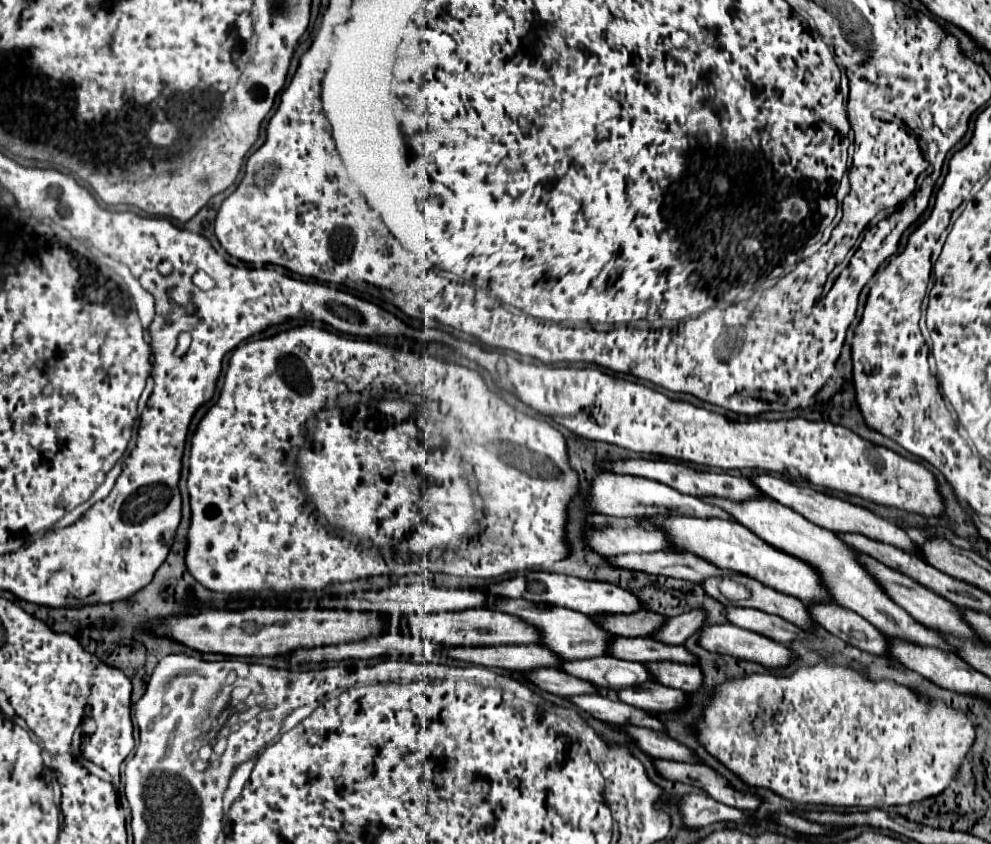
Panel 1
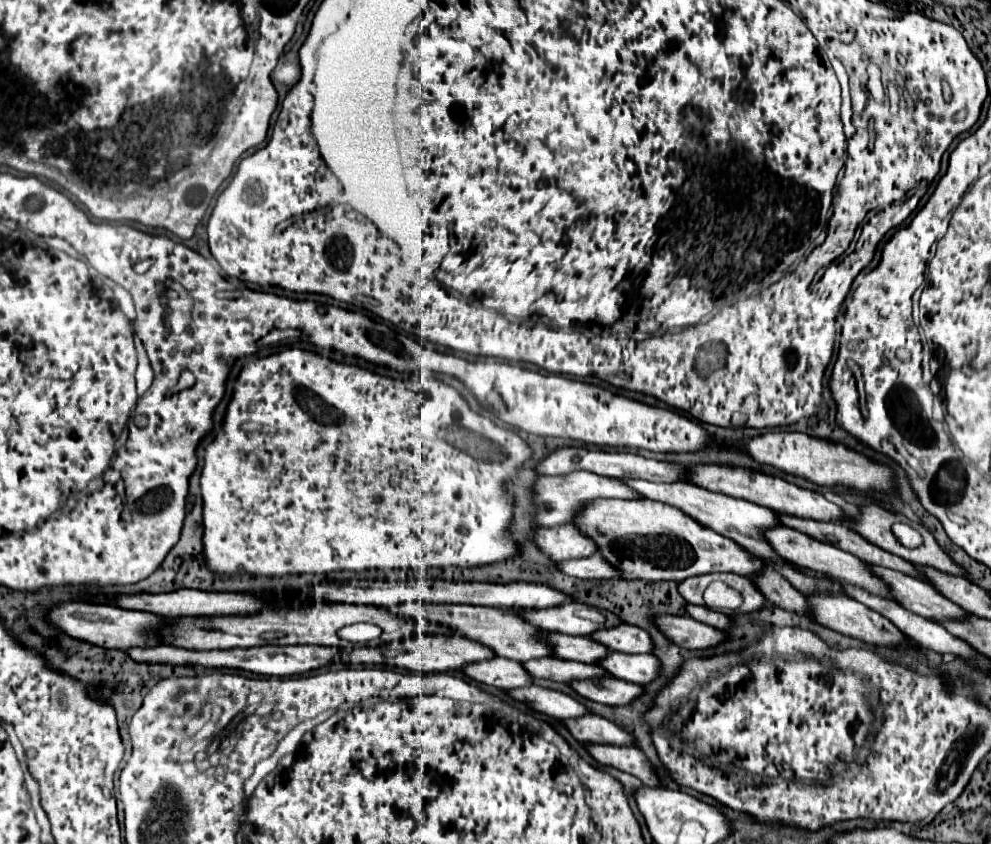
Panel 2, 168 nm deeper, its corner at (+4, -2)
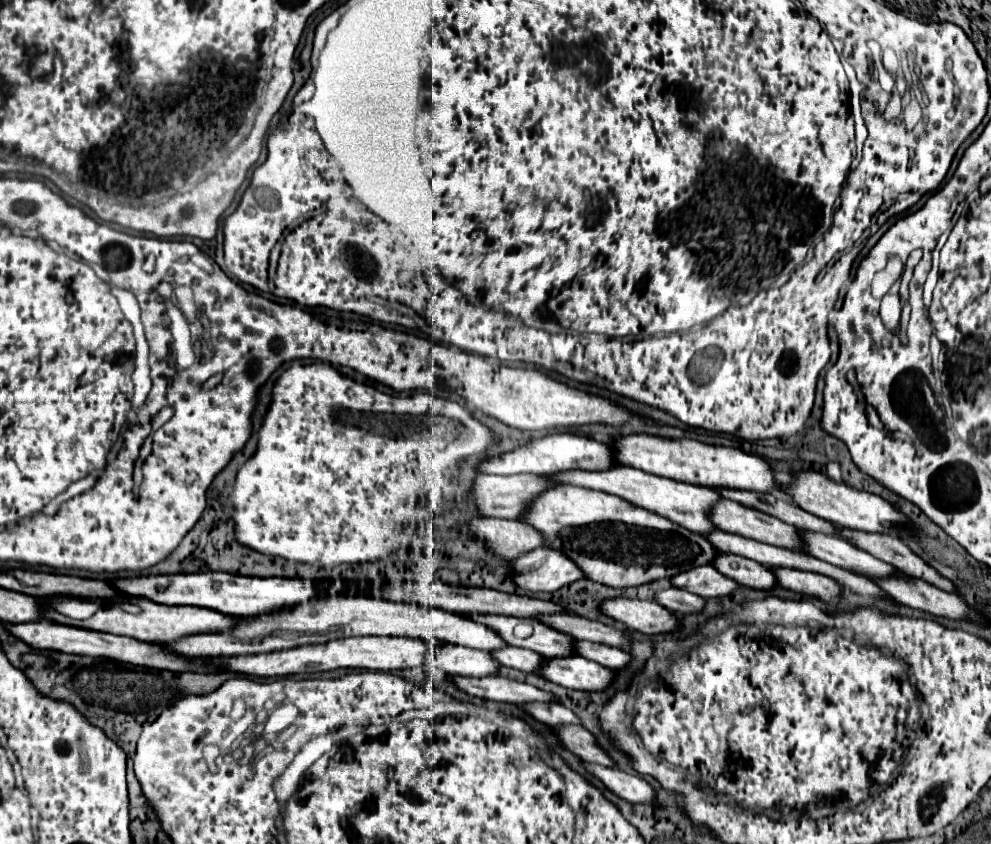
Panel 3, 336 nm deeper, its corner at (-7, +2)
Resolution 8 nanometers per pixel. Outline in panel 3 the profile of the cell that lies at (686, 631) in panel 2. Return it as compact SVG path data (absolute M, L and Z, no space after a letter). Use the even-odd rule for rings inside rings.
M612 598L600 604L600 612L616 622L622 622L626 628L642 634L664 634L672 632L678 626L674 614L662 608L656 602L648 600L630 600L630 598Z

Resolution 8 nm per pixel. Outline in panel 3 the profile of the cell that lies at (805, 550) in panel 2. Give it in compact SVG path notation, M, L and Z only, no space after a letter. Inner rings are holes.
M720 500L708 512L708 520L718 530L738 534L744 538L760 540L772 546L784 546L788 550L800 550L798 528L784 524L764 512L756 512L754 508L744 508L732 500Z

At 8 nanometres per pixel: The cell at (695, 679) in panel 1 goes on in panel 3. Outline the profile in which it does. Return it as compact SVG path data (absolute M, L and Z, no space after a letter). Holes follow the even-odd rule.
M574 640L572 642L572 652L576 656L584 656L588 660L594 660L598 664L602 664L604 668L610 670L618 670L624 668L630 662L630 654L614 648L614 646L606 646L606 644L596 644L596 642L582 642L582 640Z

